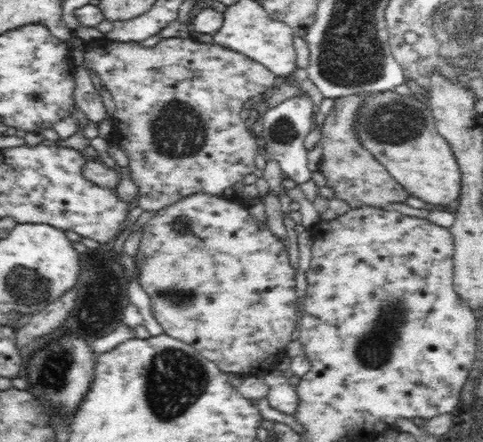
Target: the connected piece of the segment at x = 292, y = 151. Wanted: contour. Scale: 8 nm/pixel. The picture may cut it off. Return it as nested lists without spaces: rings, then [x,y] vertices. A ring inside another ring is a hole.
[[[298,94],[282,104],[270,108],[263,116],[264,130],[262,136],[266,141],[266,157],[268,161],[279,164],[282,173],[298,185],[311,180],[312,172],[308,168],[308,150],[304,147],[306,136],[311,132],[310,119],[313,114],[314,104],[308,94]]]

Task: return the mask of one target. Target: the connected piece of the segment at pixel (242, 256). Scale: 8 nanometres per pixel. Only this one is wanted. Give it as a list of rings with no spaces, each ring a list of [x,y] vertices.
[[[202,192],[154,211],[140,233],[140,246],[133,256],[139,270],[137,280],[150,298],[152,314],[163,333],[192,345],[226,374],[268,372],[274,360],[295,339],[299,320],[295,307],[296,269],[290,265],[282,240],[252,216],[247,204],[239,198],[226,199]]]

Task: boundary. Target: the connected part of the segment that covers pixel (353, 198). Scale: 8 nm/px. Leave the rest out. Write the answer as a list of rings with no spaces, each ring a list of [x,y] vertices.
[[[367,94],[334,98],[335,107],[323,122],[322,130],[322,159],[318,164],[318,171],[326,177],[326,185],[332,187],[335,197],[346,201],[350,208],[372,206],[386,208],[392,202],[405,202],[410,196],[401,184],[378,163],[374,156],[360,145],[356,138],[354,126],[358,122],[358,112],[366,100]]]

